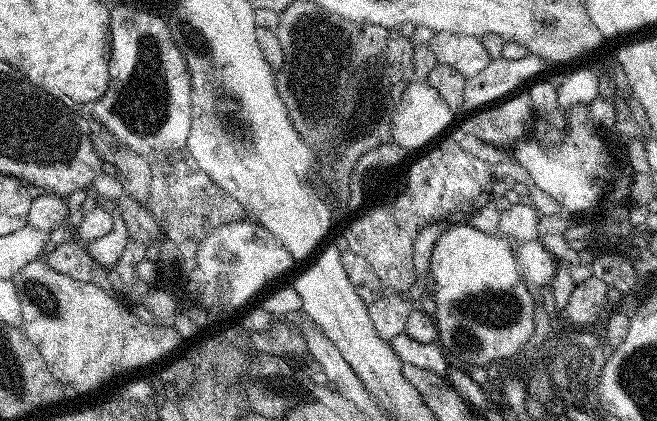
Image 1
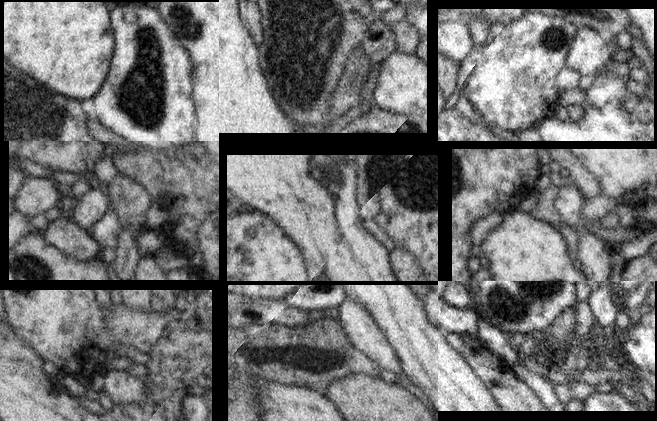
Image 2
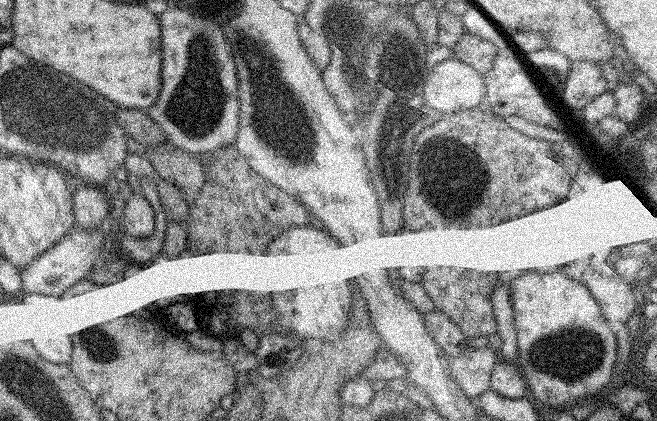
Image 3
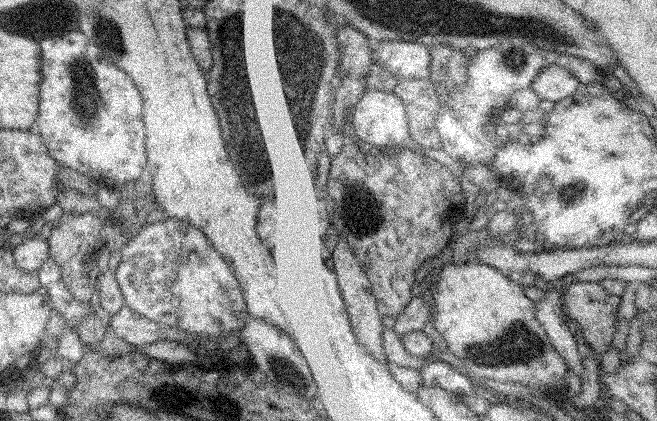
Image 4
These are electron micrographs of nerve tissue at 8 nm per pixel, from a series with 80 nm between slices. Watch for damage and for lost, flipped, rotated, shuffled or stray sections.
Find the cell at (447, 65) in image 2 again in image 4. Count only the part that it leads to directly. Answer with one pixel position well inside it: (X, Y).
(422, 103)

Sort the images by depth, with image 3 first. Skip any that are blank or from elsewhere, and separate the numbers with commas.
3, 1, 2, 4

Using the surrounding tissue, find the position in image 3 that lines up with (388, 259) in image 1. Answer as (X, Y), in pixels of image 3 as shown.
(472, 313)

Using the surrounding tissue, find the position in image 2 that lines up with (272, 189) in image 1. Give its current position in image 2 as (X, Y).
(277, 182)

